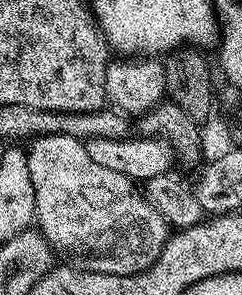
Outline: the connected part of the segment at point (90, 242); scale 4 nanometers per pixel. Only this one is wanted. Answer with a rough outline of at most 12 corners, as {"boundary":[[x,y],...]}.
{"boundary":[[76,137],[31,138],[36,227],[71,267],[140,273],[172,231]]}

